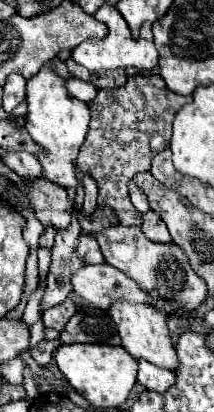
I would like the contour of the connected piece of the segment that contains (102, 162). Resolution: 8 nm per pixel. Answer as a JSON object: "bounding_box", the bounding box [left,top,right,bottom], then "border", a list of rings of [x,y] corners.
{"bounding_box":[77,75,189,225],"border":[[[133,75],[125,87],[101,89],[95,99],[87,103],[91,123],[85,143],[79,151],[77,165],[83,175],[91,175],[99,185],[99,205],[117,211],[121,225],[141,225],[141,213],[129,201],[129,181],[139,171],[151,169],[151,159],[169,145],[173,115],[189,97],[177,95],[167,89],[159,75]]]}

